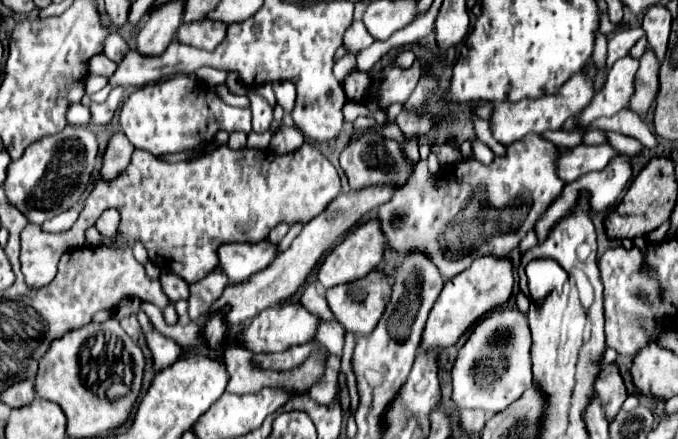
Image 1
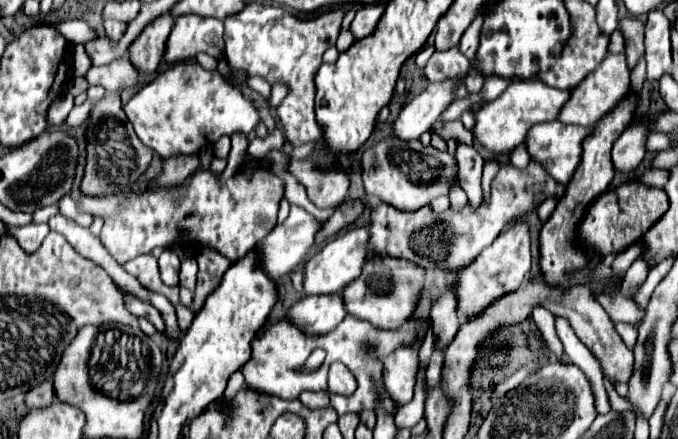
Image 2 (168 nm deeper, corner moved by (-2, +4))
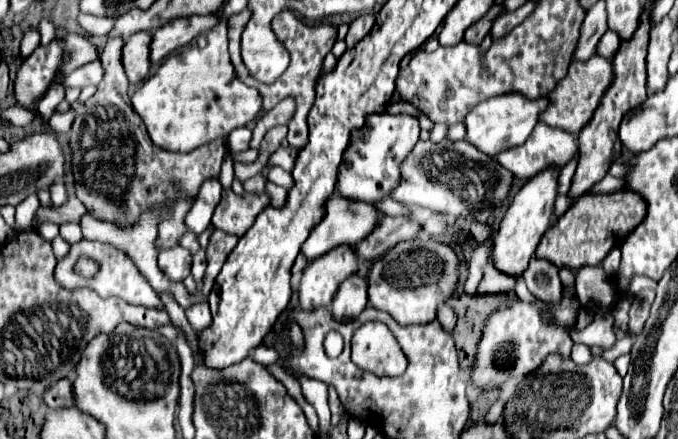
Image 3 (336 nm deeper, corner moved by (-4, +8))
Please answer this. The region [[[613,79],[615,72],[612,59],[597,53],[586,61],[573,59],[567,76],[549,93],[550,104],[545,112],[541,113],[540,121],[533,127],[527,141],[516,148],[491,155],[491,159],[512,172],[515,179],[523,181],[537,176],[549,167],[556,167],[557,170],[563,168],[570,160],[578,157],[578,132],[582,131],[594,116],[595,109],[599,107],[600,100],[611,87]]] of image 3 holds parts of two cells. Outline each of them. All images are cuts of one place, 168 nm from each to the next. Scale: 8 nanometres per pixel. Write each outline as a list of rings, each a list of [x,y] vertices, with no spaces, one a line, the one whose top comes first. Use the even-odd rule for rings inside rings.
[[[597,53],[586,61],[573,59],[567,76],[564,76],[556,88],[549,93],[550,104],[545,112],[541,113],[539,120],[553,129],[571,132],[571,135],[577,136],[594,116],[595,109],[599,107],[600,100],[611,87],[613,79],[615,79],[615,72],[612,68],[612,59],[604,58]]]
[[[541,121],[533,127],[531,135],[524,144],[491,155],[491,159],[498,161],[499,165],[502,165],[503,168],[512,172],[515,179],[523,181],[537,176],[537,174],[544,172],[544,170],[549,167],[556,167],[557,170],[561,169],[563,166],[567,165],[570,160],[574,160],[577,157],[578,137],[576,135],[571,135],[571,132],[553,129]]]

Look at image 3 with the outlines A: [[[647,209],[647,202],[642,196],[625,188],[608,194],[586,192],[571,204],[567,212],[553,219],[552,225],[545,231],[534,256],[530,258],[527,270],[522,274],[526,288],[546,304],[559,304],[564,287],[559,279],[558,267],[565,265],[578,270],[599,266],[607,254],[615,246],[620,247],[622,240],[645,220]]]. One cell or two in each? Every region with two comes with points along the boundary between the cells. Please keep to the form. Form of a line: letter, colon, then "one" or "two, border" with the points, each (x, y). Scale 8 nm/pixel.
A: two, border (534, 256), (537, 255), (549, 259), (558, 266)

